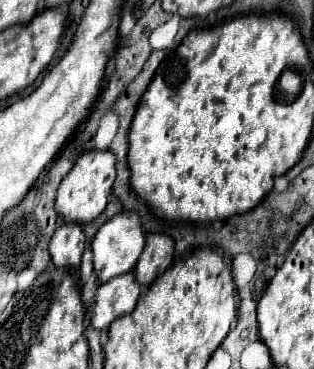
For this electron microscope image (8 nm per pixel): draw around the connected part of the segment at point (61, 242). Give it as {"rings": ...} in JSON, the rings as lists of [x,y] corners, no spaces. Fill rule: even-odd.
{"rings":[[[65,222],[55,230],[49,242],[51,260],[55,266],[73,266],[77,268],[81,264],[81,254],[87,246],[87,238],[83,234],[81,224],[77,222]]]}

